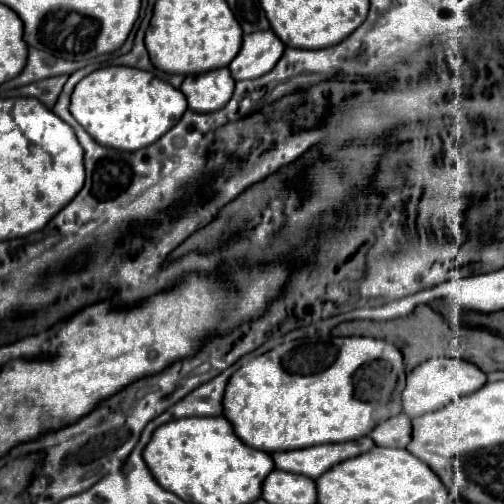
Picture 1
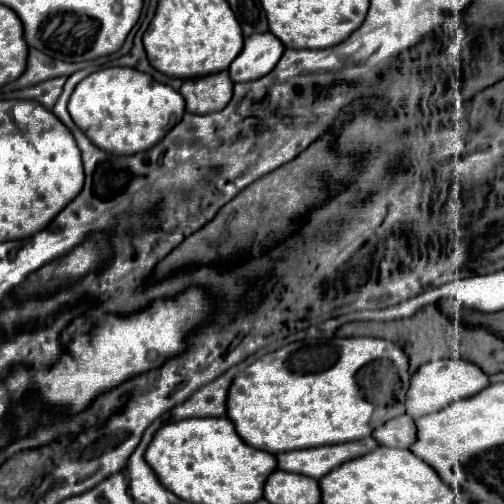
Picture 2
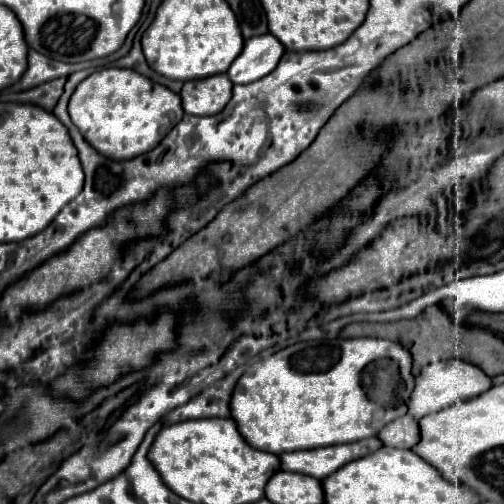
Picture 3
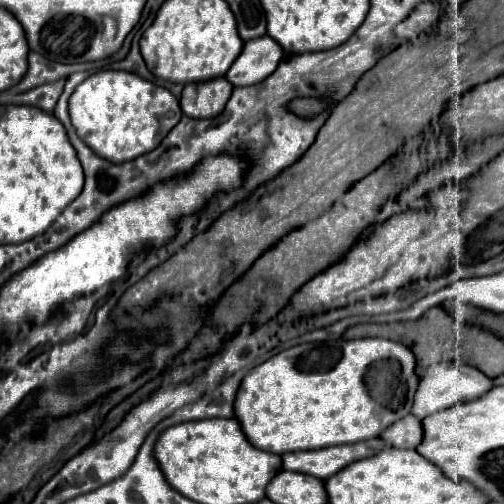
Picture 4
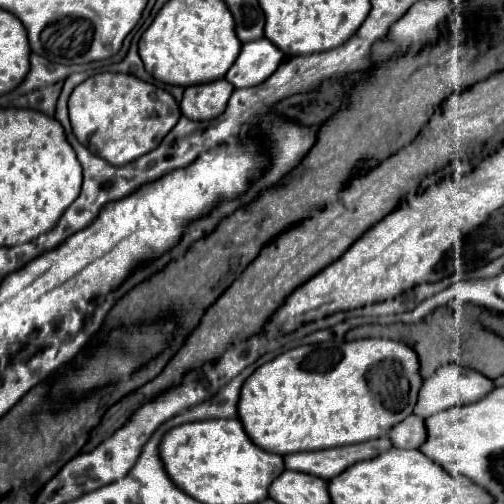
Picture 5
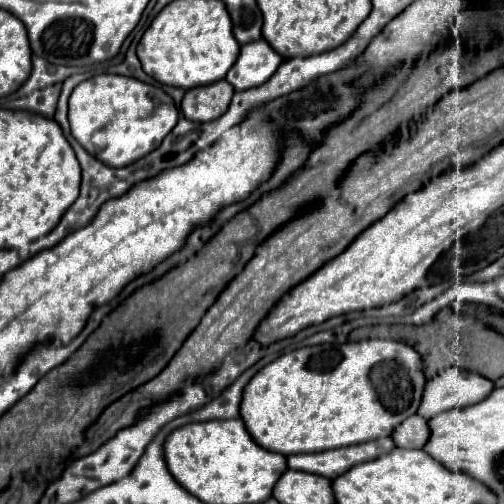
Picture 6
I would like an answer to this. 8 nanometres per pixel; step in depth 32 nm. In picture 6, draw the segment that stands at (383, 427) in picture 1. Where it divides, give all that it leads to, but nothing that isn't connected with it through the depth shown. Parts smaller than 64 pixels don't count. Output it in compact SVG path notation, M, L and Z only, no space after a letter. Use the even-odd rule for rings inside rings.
M410 416L404 420L404 424L396 426L396 432L392 432L392 440L398 448L422 448L430 438L428 420L422 416Z

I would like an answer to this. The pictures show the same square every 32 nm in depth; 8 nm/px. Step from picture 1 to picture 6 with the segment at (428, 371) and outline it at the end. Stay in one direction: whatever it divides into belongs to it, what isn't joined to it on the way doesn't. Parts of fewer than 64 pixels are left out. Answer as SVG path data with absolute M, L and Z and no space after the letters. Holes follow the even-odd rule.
M448 366L428 380L424 386L424 398L420 400L420 416L432 418L440 412L462 408L484 400L494 390L494 382L488 378L462 370L458 366Z

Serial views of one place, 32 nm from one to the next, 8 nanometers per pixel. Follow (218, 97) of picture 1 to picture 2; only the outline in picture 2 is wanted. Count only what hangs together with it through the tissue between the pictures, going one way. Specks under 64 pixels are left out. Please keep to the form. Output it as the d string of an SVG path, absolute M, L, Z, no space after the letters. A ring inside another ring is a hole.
M228 70L216 76L200 76L200 80L184 80L180 94L186 100L186 110L192 114L212 114L228 104L232 98L234 82Z

